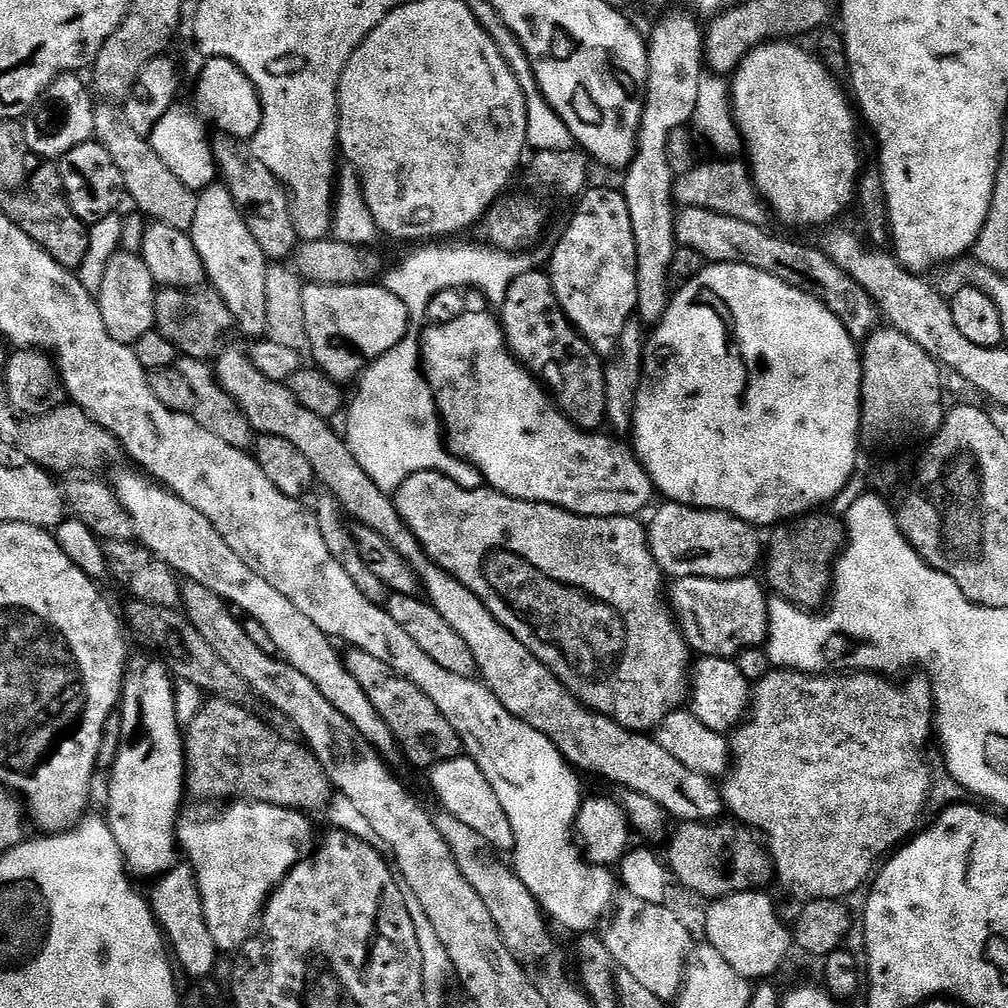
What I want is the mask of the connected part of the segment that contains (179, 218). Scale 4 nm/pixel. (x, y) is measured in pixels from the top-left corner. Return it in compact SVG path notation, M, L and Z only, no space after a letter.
M104 102L96 109L94 118L96 127L95 143L102 147L114 158L114 166L124 176L124 191L127 199L133 200L149 217L149 221L174 226L174 230L191 233L194 226L194 214L198 211L197 193L191 192L188 184L178 182L174 174L166 167L166 162L154 154L151 143L145 137L134 134L130 122L124 116L123 107L112 102Z

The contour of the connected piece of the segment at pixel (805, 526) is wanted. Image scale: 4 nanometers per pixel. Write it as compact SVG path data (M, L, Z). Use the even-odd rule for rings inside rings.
M809 514L787 526L777 527L772 549L766 552L767 587L771 591L773 588L779 599L789 600L805 610L820 610L829 603L834 569L846 543L845 525L835 515L820 515L824 514Z

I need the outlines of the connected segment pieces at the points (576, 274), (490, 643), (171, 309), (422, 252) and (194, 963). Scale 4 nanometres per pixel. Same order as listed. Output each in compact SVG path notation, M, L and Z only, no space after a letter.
M596 188L585 191L579 197L578 203L580 205L576 208L576 213L572 216L572 221L568 224L568 229L560 236L560 241L556 244L556 249L552 252L552 265L546 268L549 276L552 277L552 285L554 286L554 294L558 298L558 302L562 306L562 310L566 314L566 318L576 327L580 337L583 338L587 344L594 349L600 357L611 357L615 352L618 342L622 338L622 332L626 330L626 326L633 323L636 316L636 303L638 302L638 250L634 246L634 226L630 226L630 209L626 207L626 198L623 191L612 188Z
M221 351L215 357L216 381L222 386L222 390L226 390L226 394L230 394L230 398L234 398L234 402L250 422L253 433L274 438L286 438L286 442L291 442L299 452L306 454L306 462L310 462L317 481L321 485L324 483L323 491L333 496L345 513L351 519L353 516L357 520L360 528L369 528L374 534L384 538L390 546L394 546L394 550L410 565L413 574L420 581L423 595L428 603L434 610L438 610L438 614L442 614L442 618L446 618L448 625L458 633L458 638L462 638L462 642L466 642L466 646L470 646L470 654L474 654L479 679L488 685L488 689L496 695L498 702L502 702L502 706L506 706L506 710L510 710L514 719L526 722L531 728L538 730L538 734L546 734L546 738L550 738L550 742L554 742L556 749L573 768L581 773L589 772L592 776L601 776L602 779L617 784L617 789L646 794L646 798L658 802L658 806L662 806L662 810L668 813L673 821L686 824L710 824L719 821L723 817L720 815L725 815L726 809L721 789L717 785L715 788L712 785L715 783L709 777L694 774L694 770L686 770L686 766L682 766L682 762L678 762L678 758L674 758L674 754L662 750L660 743L651 735L629 732L628 729L623 728L608 716L600 716L599 713L585 708L568 692L563 682L551 670L544 666L506 626L500 625L495 620L494 614L474 593L435 564L423 546L419 544L418 538L407 528L406 522L400 517L395 499L389 493L383 492L370 478L370 474L366 474L366 470L362 470L362 466L358 466L358 458L354 458L354 454L349 450L347 439L341 433L339 436L331 428L333 425L329 421L318 418L318 414L310 414L310 410L302 407L298 398L294 398L287 383L275 384L273 380L266 378L258 370L258 366L254 366L251 355L247 351L228 351Z
M160 288L156 293L156 326L155 331L162 334L174 346L180 356L189 356L195 360L211 361L225 347L224 339L228 331L233 331L234 321L230 314L230 306L214 290L181 290L179 288Z
M422 246L418 252L412 252L397 268L392 268L383 277L383 287L388 288L395 296L400 296L406 302L409 313L424 312L432 304L435 296L448 292L451 288L477 288L494 306L503 304L514 278L529 271L527 255L501 252L500 249L491 246L484 248L436 248L440 246Z
M186 862L177 863L166 875L155 881L150 903L156 922L160 925L167 943L170 945L171 955L175 963L184 967L184 972L192 978L208 978L216 968L218 949L214 938L210 938L210 930L206 926L206 918L202 910L202 898L196 885L196 876L192 867Z

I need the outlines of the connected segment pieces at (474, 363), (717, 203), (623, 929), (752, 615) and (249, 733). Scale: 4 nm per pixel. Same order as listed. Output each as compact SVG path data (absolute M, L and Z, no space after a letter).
M468 312L465 316L460 316L457 320L452 320L449 324L440 324L437 328L428 328L425 332L422 332L422 367L424 369L424 374L428 378L428 384L432 388L432 393L436 396L436 409L440 412L440 419L442 421L442 427L444 430L444 434L446 437L446 443L448 446L448 451L452 453L453 456L457 456L459 460L464 460L467 464L472 464L481 474L483 483L487 485L487 487L491 488L493 492L501 492L504 496L509 496L511 500L529 500L530 502L534 502L535 504L549 504L550 506L554 506L555 508L561 508L562 510L566 510L567 512L573 512L575 516L634 516L639 517L641 515L640 512L647 513L649 511L648 503L651 502L652 496L654 497L654 485L650 477L648 476L647 470L644 468L643 464L641 464L640 459L636 457L635 451L631 447L628 448L624 444L619 444L616 439L611 435L608 436L600 436L604 434L597 434L596 432L585 432L584 429L579 428L577 424L573 424L571 420L568 419L567 416L564 415L563 412L560 411L559 408L556 407L553 397L549 395L546 391L543 384L540 383L539 380L536 379L535 376L532 375L531 372L528 371L527 368L524 367L523 364L520 363L519 360L516 359L515 356L512 355L508 350L508 344L504 340L504 330L503 327L497 319L495 315L492 316L488 312Z
M716 158L713 164L697 163L689 173L677 176L672 199L681 209L710 210L738 218L738 222L750 222L759 228L764 228L770 220L770 209L752 180L751 167L745 161L743 164L740 158Z
M632 897L621 899L602 939L614 960L628 974L634 974L650 994L665 1002L675 1001L684 978L686 957L690 952L688 928L668 909L668 906L650 904Z
M687 576L671 581L670 608L693 653L730 660L748 649L759 649L767 641L769 597L764 596L765 585L761 581L760 584L752 576L742 576L739 580Z
M212 698L187 725L184 736L187 795L196 800L273 804L305 814L327 809L334 789L318 758L303 743L283 740L270 725L263 724L246 709L229 700Z

